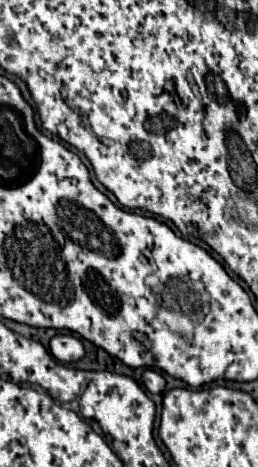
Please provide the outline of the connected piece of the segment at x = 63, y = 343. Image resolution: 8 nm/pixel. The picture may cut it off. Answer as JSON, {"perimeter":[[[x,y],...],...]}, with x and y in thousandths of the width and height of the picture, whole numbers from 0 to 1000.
{"perimeter":[[[213,715],[190,732],[190,745],[198,758],[236,775],[291,775],[329,758],[314,728],[291,724],[283,715]]]}

